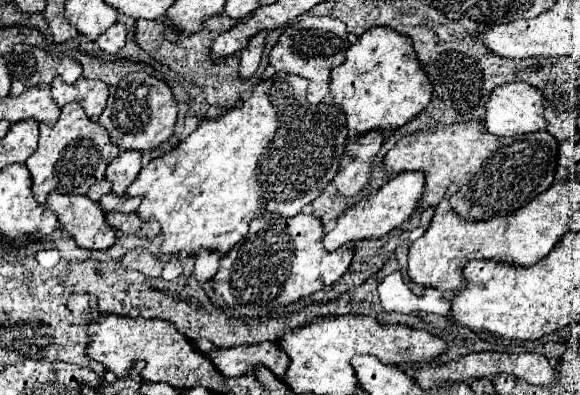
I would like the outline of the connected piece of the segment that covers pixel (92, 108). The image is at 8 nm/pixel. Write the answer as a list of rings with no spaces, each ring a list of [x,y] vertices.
[[[56,77],[50,85],[52,97],[58,103],[58,107],[64,107],[68,103],[78,103],[90,119],[98,119],[100,113],[106,107],[108,99],[108,85],[102,81],[90,81],[90,79],[78,79],[74,85],[66,85],[60,77]]]

